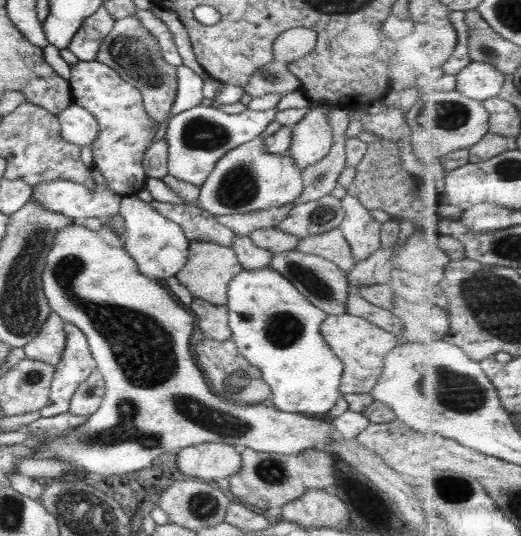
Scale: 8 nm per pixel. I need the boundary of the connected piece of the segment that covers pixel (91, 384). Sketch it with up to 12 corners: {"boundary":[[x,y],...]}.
{"boundary":[[99,370],[79,384],[71,415],[91,415],[101,405],[105,380]]}

